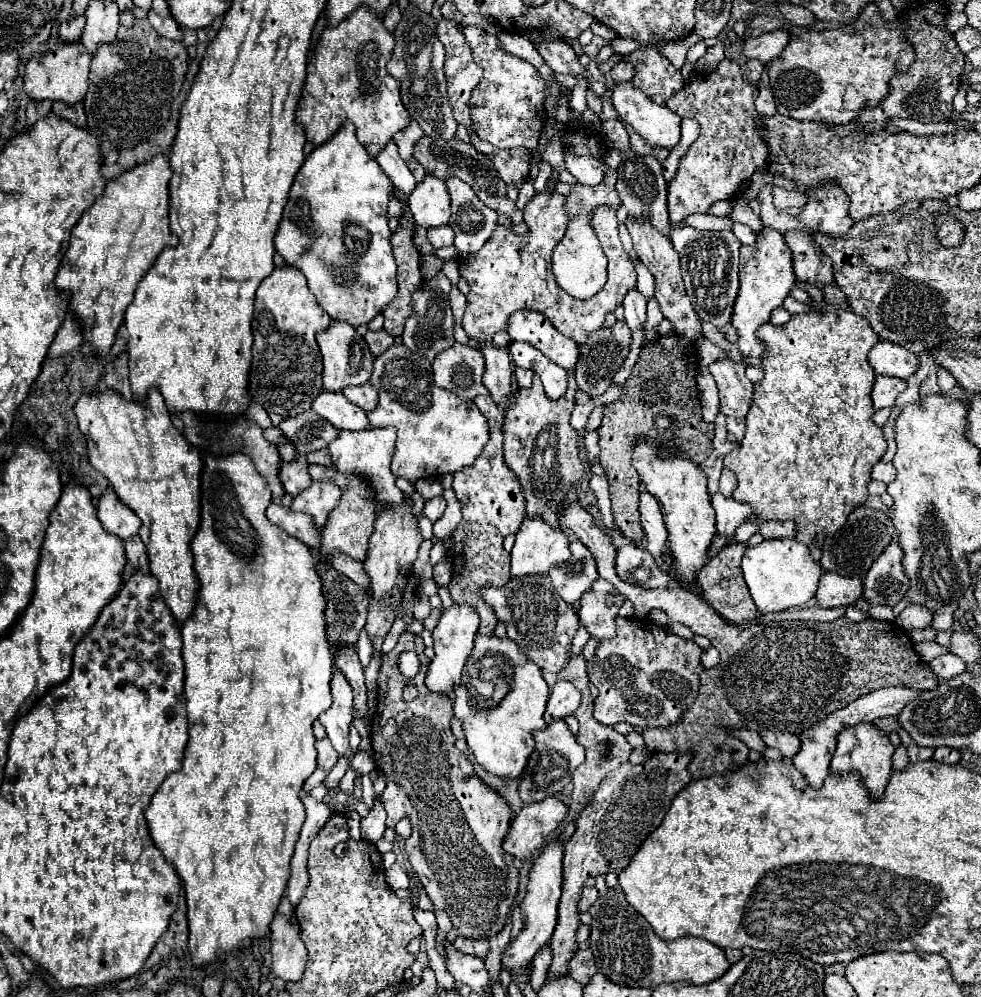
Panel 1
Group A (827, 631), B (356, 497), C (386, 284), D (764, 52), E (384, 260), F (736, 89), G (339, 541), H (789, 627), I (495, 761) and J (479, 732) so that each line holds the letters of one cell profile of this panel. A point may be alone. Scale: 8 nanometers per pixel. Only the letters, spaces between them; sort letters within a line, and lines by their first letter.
A H
B G
C E
D
F
I J

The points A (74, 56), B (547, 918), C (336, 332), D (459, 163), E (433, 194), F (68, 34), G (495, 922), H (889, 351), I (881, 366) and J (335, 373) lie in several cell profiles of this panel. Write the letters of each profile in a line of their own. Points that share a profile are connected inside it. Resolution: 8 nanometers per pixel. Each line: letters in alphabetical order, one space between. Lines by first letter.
A
B
C J
D
E
F
G
H I

